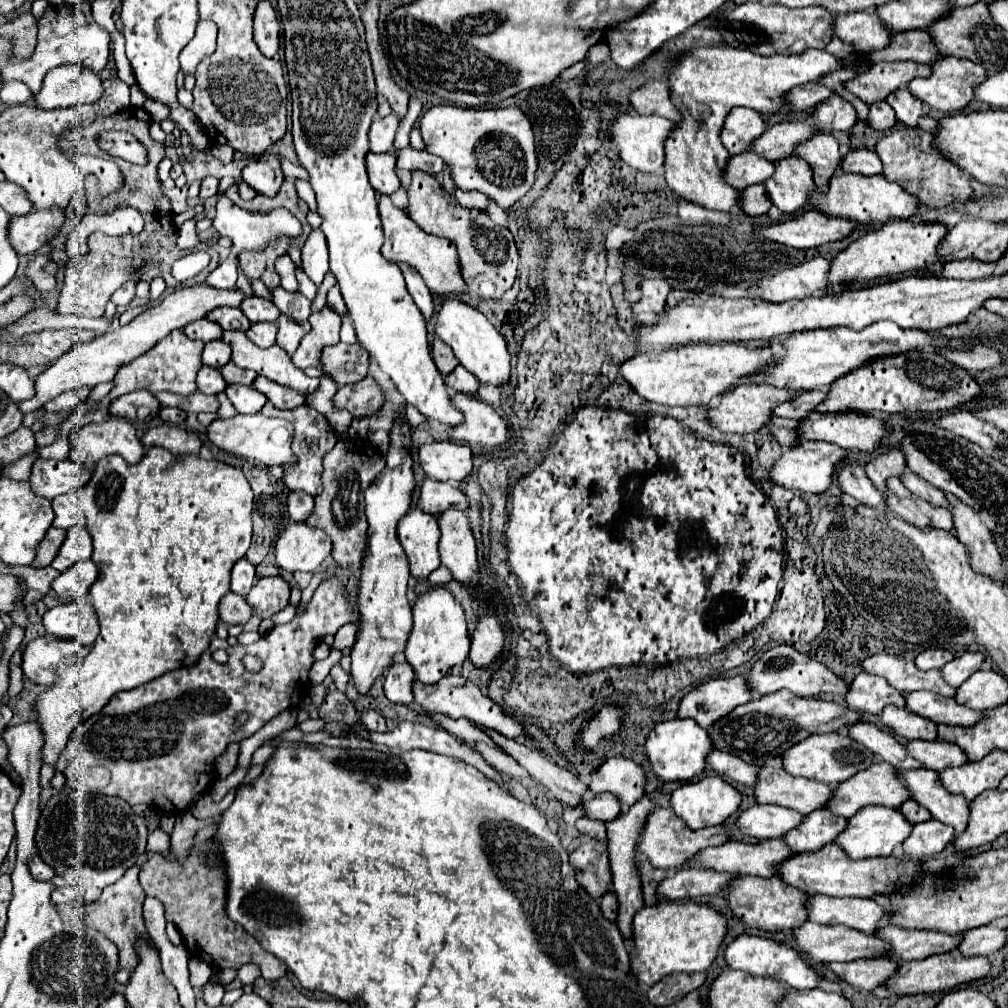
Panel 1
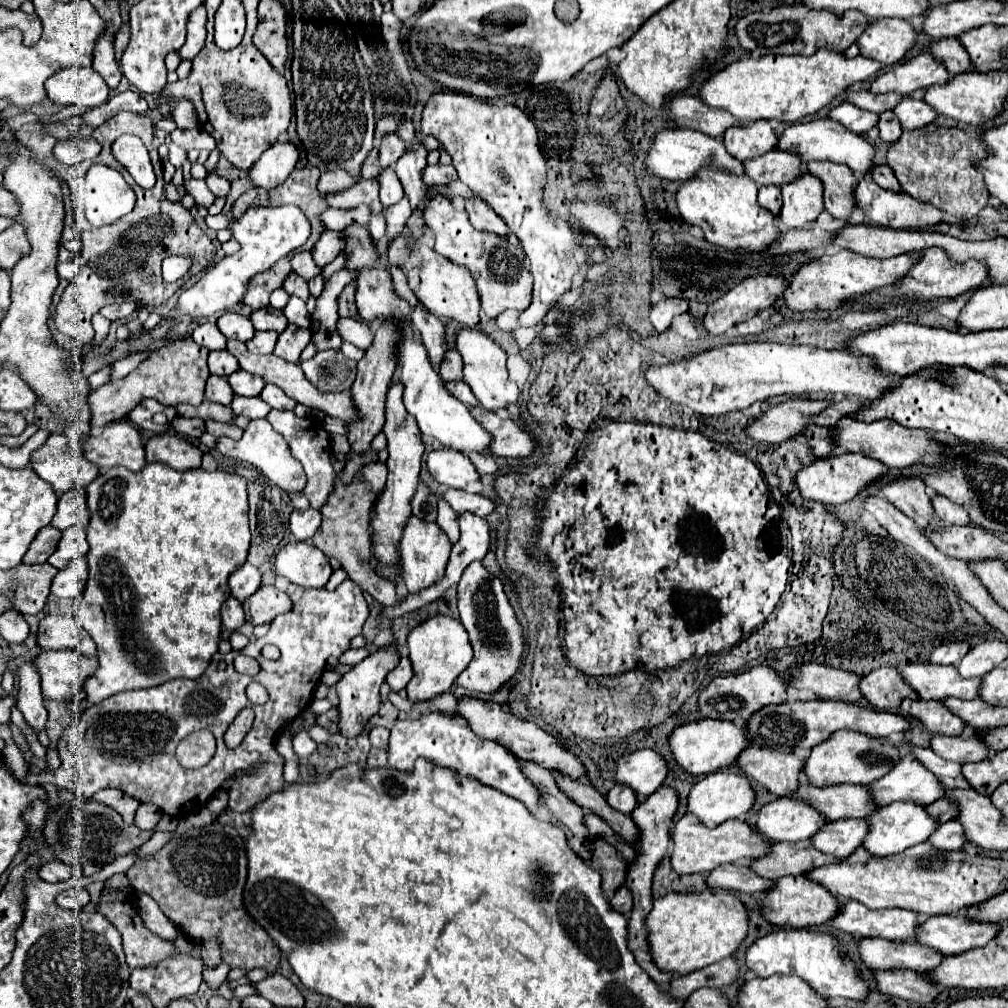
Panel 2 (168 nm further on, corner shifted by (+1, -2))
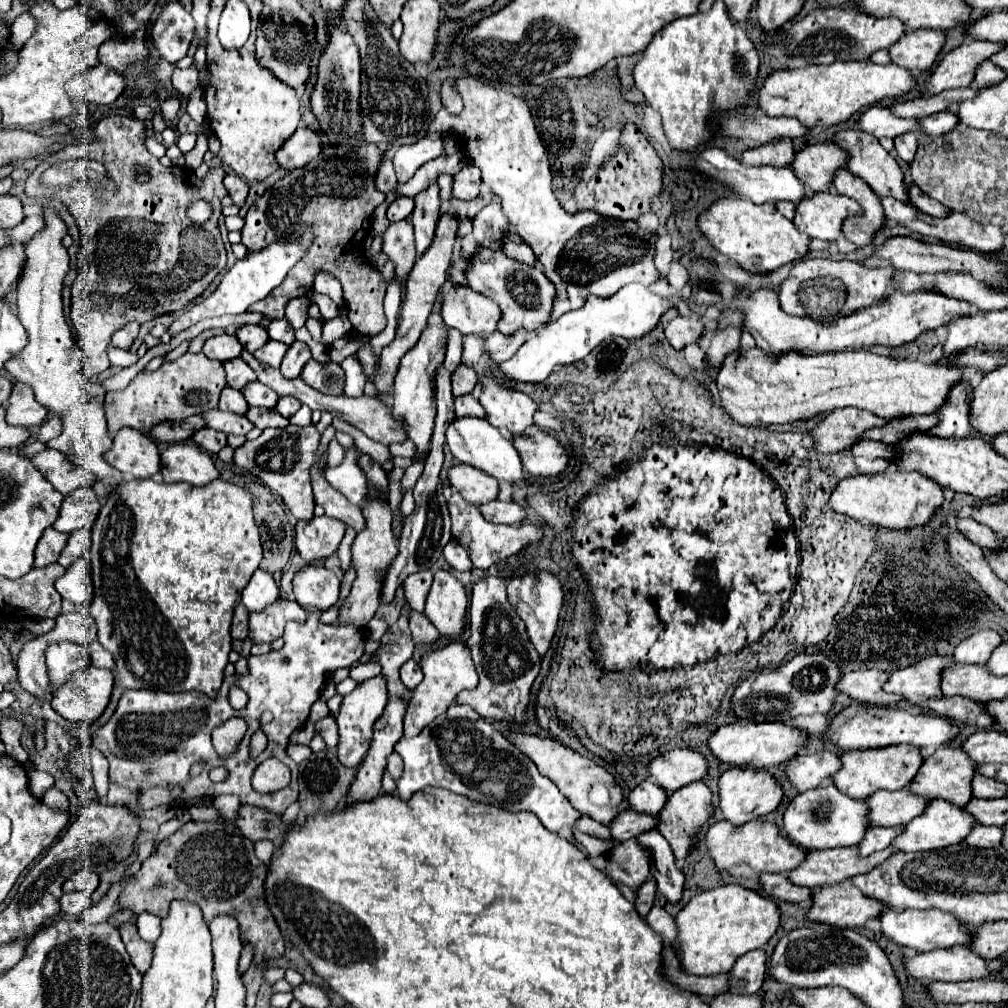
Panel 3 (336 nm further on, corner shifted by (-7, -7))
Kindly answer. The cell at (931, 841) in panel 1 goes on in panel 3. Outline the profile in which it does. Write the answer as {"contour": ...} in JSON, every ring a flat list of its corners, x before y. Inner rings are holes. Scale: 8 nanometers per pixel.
{"contour":[[977,824,977,828,973,828,967,836,967,844,975,846,975,848,995,848,1001,846,1001,828,999,826,981,826]]}

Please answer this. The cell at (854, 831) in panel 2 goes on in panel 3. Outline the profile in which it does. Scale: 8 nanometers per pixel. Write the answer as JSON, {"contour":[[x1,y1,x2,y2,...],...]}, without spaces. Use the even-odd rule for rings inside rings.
{"contour":[[897,826,897,828,867,828,865,838,857,844,859,856,869,856,877,850,885,850,901,830,903,830,903,826]]}

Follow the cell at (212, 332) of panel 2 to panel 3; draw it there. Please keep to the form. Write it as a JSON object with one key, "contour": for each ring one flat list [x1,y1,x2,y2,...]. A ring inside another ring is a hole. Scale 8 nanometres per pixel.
{"contour":[[221,334,221,336,213,336,203,344,203,354,213,358,213,360,233,360,241,354,243,346,239,344,239,340,235,336,229,334]]}

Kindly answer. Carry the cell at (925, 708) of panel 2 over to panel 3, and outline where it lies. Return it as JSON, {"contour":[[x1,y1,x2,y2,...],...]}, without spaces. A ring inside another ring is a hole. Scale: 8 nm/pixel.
{"contour":[[963,696,929,700,927,708,933,714,955,724,967,724,967,726,977,726,977,728,991,728,993,724,993,718,983,710,983,704,963,698]]}

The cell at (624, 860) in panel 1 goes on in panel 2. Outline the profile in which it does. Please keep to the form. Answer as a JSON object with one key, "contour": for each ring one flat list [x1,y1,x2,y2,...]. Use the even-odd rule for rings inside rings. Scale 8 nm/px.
{"contour":[[661,787,657,789,653,795,649,795,647,799,643,799,639,803,639,807,631,813,631,817,635,819,641,839,639,839,639,853,637,853,637,861,629,863,629,875,627,875,627,887,631,887,633,893,633,911,629,917,629,949,633,951,637,963,645,969,645,973,659,985,669,985,671,975,669,973,661,973,657,969,657,965,653,963,651,951,649,951,649,941,647,941,647,925,645,919,653,909,653,897,651,897,651,877,655,867,659,865,659,861,665,857,667,847,669,847,669,825,671,819,677,811,677,801,679,801,679,793,673,787]]}

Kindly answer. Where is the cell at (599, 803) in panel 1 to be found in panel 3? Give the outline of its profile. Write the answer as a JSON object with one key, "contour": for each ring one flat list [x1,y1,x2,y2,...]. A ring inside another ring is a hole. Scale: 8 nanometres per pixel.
{"contour":[[645,780,631,790,629,808,635,812,655,816,663,808,665,800,667,800,667,792,661,786,657,786,653,780]]}

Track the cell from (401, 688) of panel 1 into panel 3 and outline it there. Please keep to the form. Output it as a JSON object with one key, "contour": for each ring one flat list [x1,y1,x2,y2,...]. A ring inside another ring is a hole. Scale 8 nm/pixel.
{"contour":[[407,660,403,664,403,668,401,668,401,680,403,680,403,684,409,690,413,690,423,680,423,672,421,672,421,668,419,668,419,664,415,660]]}

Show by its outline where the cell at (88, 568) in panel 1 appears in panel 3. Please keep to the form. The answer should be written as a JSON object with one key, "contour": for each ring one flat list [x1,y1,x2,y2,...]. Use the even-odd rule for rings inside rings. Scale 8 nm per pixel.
{"contour":[[81,556,67,568,67,572,55,582,57,592,73,604,89,604,93,600,93,582,89,556]]}

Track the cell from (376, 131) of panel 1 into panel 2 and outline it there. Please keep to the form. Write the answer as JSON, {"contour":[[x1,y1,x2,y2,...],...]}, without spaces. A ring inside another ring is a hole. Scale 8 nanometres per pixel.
{"contour":[[387,135,381,141,381,149,379,149,379,163,381,167,391,167,393,163,399,161,399,157,407,151,407,145,403,139,399,139,399,135]]}

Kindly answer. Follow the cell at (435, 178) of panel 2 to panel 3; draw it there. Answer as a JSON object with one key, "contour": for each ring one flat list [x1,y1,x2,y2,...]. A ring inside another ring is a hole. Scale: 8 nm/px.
{"contour":[[465,166,461,172,453,176,453,196,459,200,473,200,479,194,481,172,479,168]]}

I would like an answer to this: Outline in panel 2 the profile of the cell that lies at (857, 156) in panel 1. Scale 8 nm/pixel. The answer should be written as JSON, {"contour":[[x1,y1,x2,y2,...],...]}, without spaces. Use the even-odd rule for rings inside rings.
{"contour":[[873,167,871,169,871,175,869,175,877,185,881,185,883,189,891,189,893,193,903,193,899,181,895,179,895,173,893,169,889,171,889,167]]}

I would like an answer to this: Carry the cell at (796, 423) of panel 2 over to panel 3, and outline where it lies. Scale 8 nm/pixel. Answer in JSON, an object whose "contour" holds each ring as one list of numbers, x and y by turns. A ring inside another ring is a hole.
{"contour":[[837,408,835,412,829,412,811,432,811,440,815,450,821,454,833,454,847,450,851,444,855,444,861,434,867,428,883,426,885,420,859,408]]}

